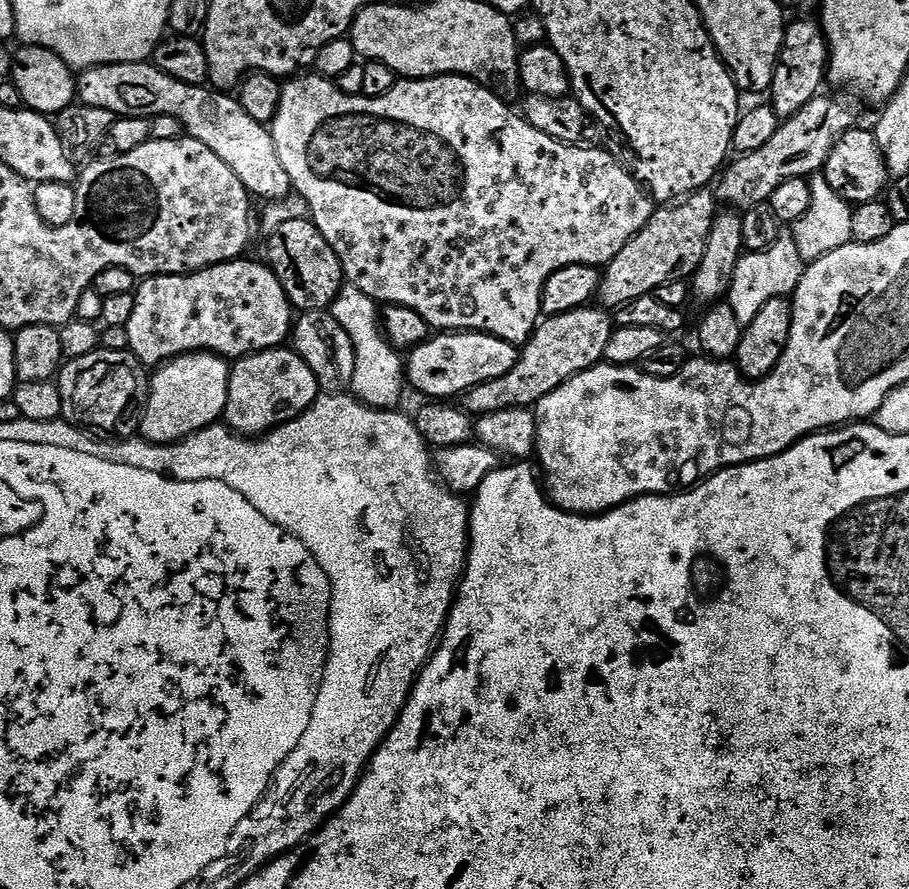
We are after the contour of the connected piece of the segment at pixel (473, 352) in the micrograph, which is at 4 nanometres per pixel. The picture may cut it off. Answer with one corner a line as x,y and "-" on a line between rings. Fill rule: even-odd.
487,332
436,334
413,347
406,356
406,380
424,398
460,398
474,386
510,374
520,357
517,345

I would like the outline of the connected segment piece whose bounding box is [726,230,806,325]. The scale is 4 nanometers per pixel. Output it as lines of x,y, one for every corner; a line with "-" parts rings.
781,230
774,243
761,252
745,252
738,262
738,270
734,270
734,282
730,286
726,303
734,310
740,324
754,322
754,317
770,298
791,297
796,291
798,282
802,282
806,261
798,250
798,242
791,231

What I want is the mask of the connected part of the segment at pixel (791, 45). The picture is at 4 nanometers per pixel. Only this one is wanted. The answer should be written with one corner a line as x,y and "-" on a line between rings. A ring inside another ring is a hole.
812,18
812,20
796,20
787,25
784,29
784,41
782,42
782,50
778,54
778,62
776,63
776,69
774,70
774,78
772,79
772,86
770,89
770,103
772,105
772,109
779,114
781,121
789,120
791,116
794,114
798,114
798,110
802,110
802,106
806,106
811,100
815,100
817,96
821,95
822,89
820,88
824,84
824,76
826,80
826,73
829,71
828,67
828,40
824,37
824,30
820,27
819,19

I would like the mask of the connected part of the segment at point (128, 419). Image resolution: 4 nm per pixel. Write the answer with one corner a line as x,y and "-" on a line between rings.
99,347
82,358
68,360
58,373
58,383
62,394
63,419
72,427
88,433
93,438
107,438
112,442
131,440
139,433
144,404
148,401
150,376
145,365
131,352
115,352

